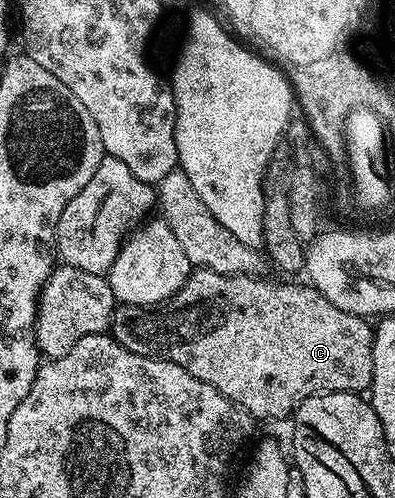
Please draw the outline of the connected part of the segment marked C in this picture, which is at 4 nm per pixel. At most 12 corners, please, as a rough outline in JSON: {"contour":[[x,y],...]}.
{"contour":[[194,270],[112,337],[257,421],[368,392],[370,320]]}

